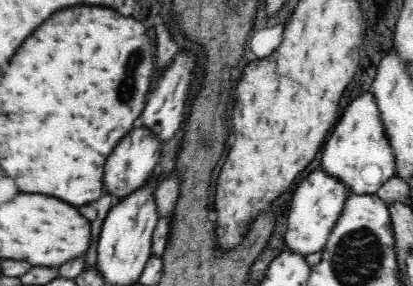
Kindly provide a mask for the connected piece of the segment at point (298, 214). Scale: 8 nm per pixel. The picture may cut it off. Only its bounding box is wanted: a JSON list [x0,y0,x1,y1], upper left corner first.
[284,167,350,257]

